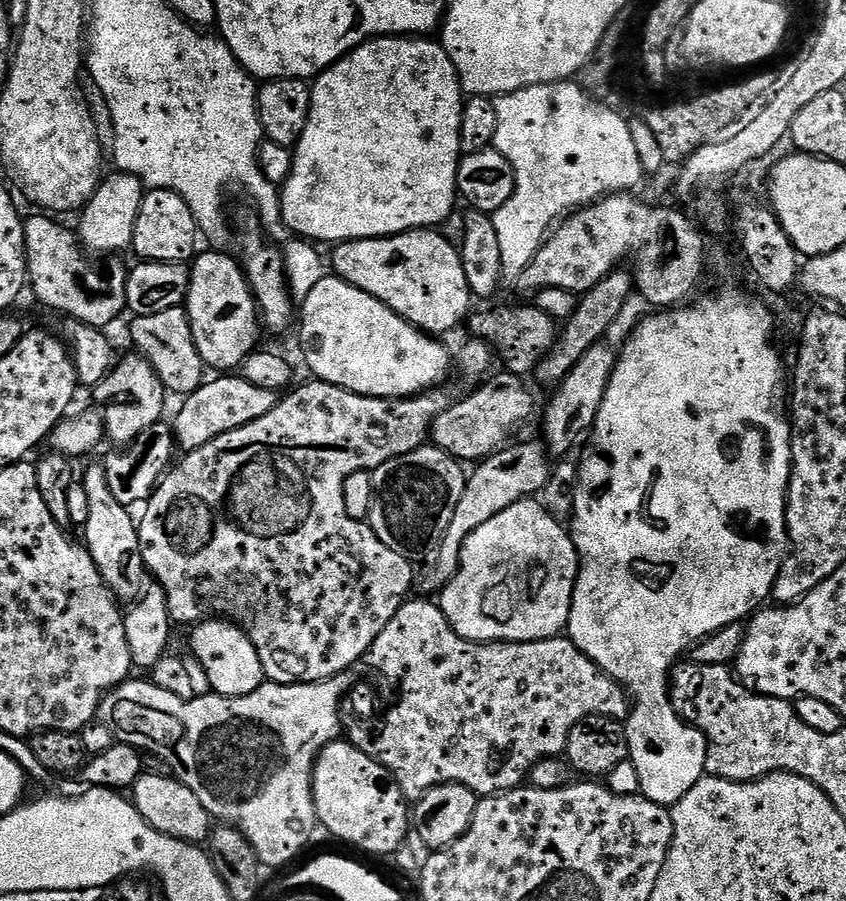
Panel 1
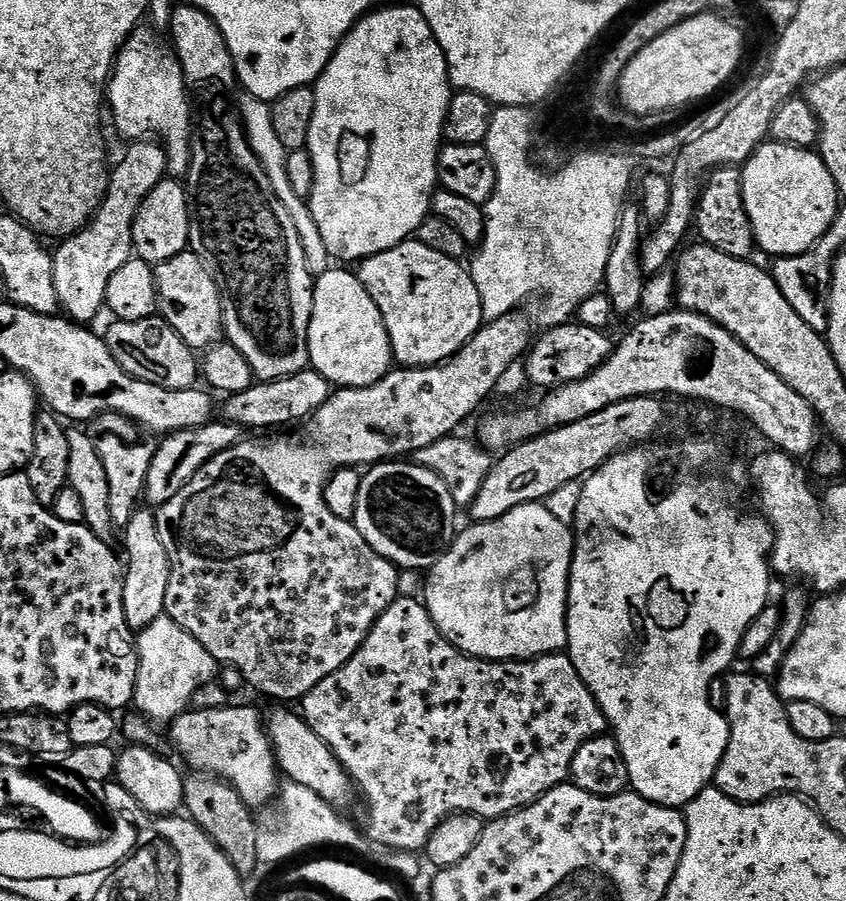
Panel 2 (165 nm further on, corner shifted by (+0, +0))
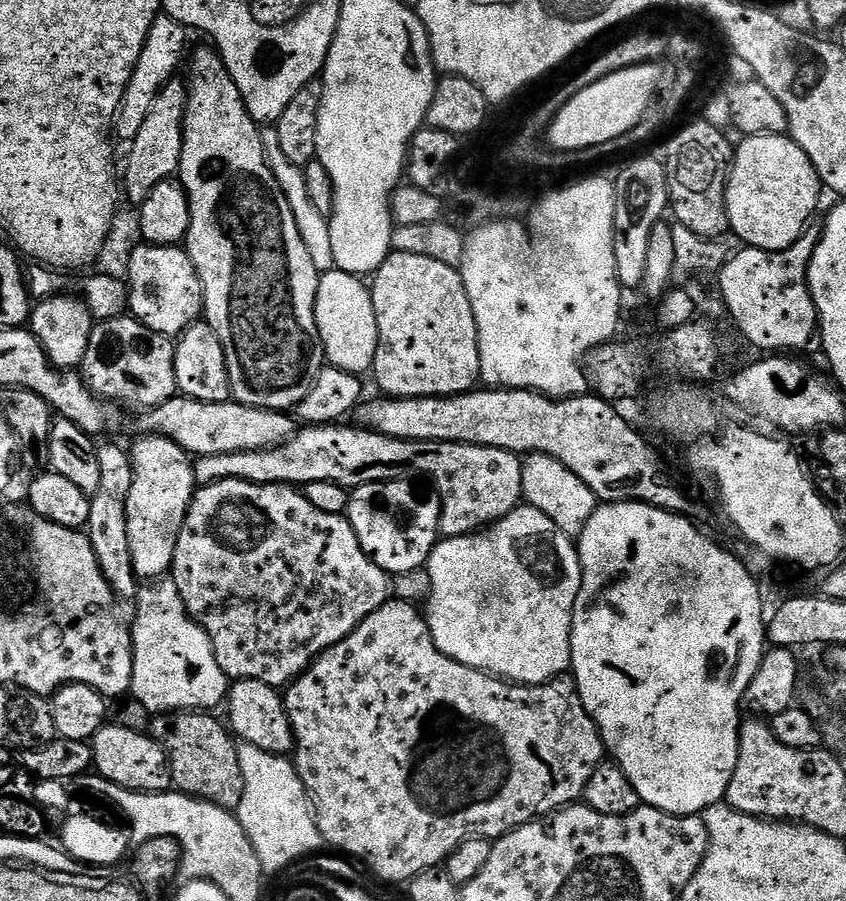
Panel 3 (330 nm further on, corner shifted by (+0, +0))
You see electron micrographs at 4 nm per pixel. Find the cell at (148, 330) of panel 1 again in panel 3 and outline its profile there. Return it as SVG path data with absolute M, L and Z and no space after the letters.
M131 314L93 323L82 365L85 384L100 397L125 409L147 410L177 395L173 337L158 334Z

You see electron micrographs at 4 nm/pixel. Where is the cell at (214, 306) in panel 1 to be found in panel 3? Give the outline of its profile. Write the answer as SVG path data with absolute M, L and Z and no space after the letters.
M147 242L141 245L141 248L133 250L132 257L128 260L126 283L131 315L135 316L138 322L150 326L150 330L158 330L158 334L179 337L181 332L185 332L201 319L204 310L204 287L198 278L194 262L180 246L153 246Z

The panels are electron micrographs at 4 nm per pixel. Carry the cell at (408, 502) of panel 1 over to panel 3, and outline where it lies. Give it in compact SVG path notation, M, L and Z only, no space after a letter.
M415 479L379 480L351 489L346 518L366 553L389 574L413 572L427 565L440 535L440 495L431 486L423 488Z

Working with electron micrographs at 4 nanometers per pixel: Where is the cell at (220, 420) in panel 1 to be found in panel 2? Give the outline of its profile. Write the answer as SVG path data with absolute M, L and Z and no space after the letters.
M309 366L298 374L290 374L286 378L278 378L277 380L254 382L246 390L231 393L225 399L228 400L224 404L224 412L228 415L225 417L231 423L239 424L244 430L248 430L248 428L276 428L272 430L280 430L283 429L280 428L283 424L296 424L299 420L307 421L328 401L328 397L332 395L333 391L333 385L329 384L326 378L322 378L322 374L318 374Z

